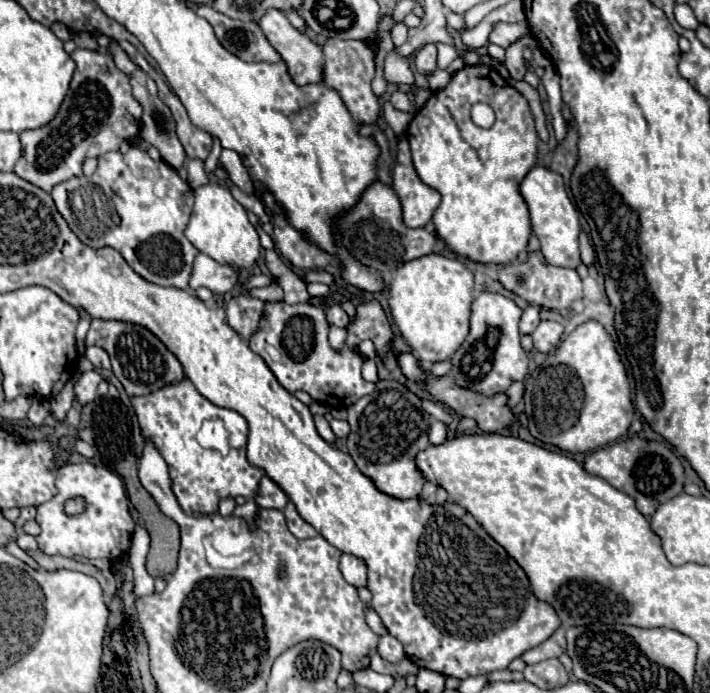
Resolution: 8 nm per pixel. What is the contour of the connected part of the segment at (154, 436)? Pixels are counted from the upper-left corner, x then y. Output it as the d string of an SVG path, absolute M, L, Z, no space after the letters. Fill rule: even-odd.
M184 377L178 383L166 385L158 391L152 391L144 397L132 397L130 399L142 429L142 437L154 443L158 453L164 457L164 461L170 467L170 479L172 479L172 491L180 503L180 507L188 513L216 513L220 497L252 497L256 495L256 485L260 483L260 477L264 477L264 469L254 467L246 459L246 437L248 437L248 425L246 419L232 411L222 409L214 403L210 403L206 397L198 393L198 389L192 385L188 377ZM204 419L222 419L228 433L230 433L230 453L220 455L216 449L204 449L196 441L196 433Z

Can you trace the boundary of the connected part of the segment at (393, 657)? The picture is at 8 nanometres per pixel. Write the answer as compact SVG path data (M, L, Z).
M384 635L384 637L380 637L378 653L380 653L380 657L386 659L388 663L400 663L400 661L406 657L406 653L404 653L400 641L396 641L392 635Z

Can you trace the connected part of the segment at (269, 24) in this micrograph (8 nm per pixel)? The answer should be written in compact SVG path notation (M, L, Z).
M270 9L258 21L258 25L270 45L288 65L288 73L296 85L310 85L322 81L322 49L308 35L294 29L282 11Z

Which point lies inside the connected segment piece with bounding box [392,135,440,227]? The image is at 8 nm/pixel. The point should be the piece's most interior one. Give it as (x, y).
(419, 201)

